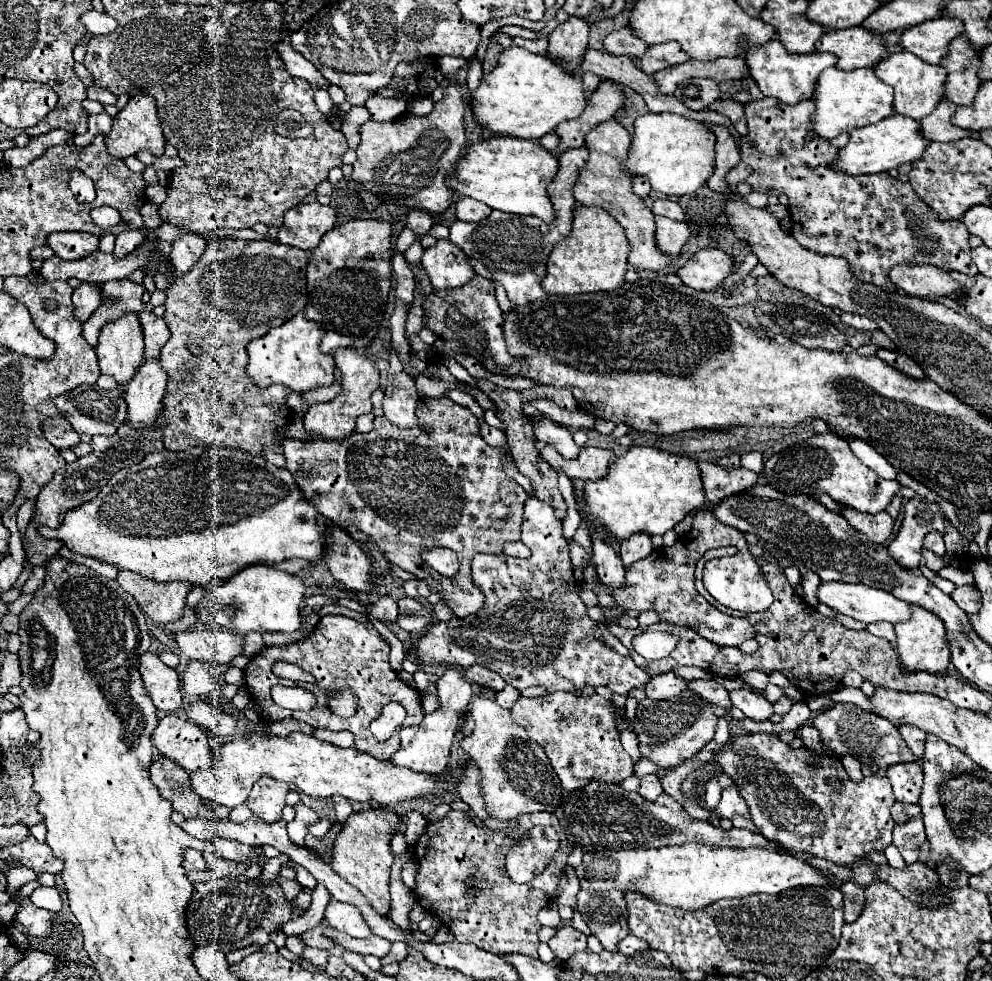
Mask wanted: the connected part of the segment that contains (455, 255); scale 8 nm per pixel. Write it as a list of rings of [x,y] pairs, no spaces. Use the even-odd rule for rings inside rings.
[[[437,240],[437,244],[425,250],[421,264],[429,276],[435,292],[463,286],[475,274],[467,264],[467,258],[449,240]]]

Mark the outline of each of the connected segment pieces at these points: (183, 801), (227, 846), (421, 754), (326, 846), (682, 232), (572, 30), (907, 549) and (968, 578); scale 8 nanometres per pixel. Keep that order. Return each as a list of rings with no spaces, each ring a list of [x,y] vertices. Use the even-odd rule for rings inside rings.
[[[155,756],[149,776],[153,784],[159,788],[161,796],[173,804],[173,810],[181,812],[185,818],[197,816],[205,820],[223,820],[229,816],[229,808],[217,806],[217,808],[207,808],[203,800],[193,792],[189,772],[181,768],[175,760],[167,756]]]
[[[215,838],[213,844],[221,850],[223,858],[227,860],[235,860],[235,862],[247,862],[253,858],[253,848],[235,840],[227,840],[227,838]]]
[[[447,668],[445,674],[437,682],[437,696],[439,696],[439,708],[433,714],[427,714],[419,726],[409,726],[399,732],[401,736],[401,748],[391,756],[391,762],[397,766],[407,766],[417,772],[425,774],[441,774],[447,768],[449,762],[449,750],[453,744],[455,734],[459,732],[459,724],[465,716],[467,704],[471,702],[473,688],[467,682],[467,678],[457,668]]]
[[[335,822],[333,826],[331,826],[331,830],[325,834],[325,836],[321,836],[321,838],[317,838],[317,836],[305,836],[305,846],[307,848],[311,848],[315,854],[317,854],[317,858],[325,858],[325,856],[329,856],[331,854],[331,850],[333,850],[333,844],[335,844],[335,838],[337,838],[337,834],[343,830],[343,824],[339,824],[339,822]]]
[[[655,216],[657,222],[657,244],[667,254],[679,254],[689,238],[689,226],[685,220],[669,220],[665,216]]]
[[[569,18],[551,32],[547,54],[553,60],[561,62],[563,68],[577,74],[583,52],[587,48],[587,36],[589,36],[589,24],[579,18]]]
[[[915,496],[905,504],[903,524],[895,540],[889,544],[889,554],[905,570],[915,570],[921,560],[923,538],[927,532],[945,532],[943,512],[935,502]]]
[[[945,566],[945,568],[941,568],[939,572],[937,572],[937,576],[941,576],[941,578],[947,578],[947,580],[951,580],[951,582],[955,582],[957,586],[961,586],[961,584],[973,584],[973,574],[967,570],[959,570],[959,568],[955,568],[955,566]]]

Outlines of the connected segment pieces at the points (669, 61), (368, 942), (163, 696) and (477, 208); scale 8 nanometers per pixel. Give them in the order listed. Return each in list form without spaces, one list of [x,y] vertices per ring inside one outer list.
[[[667,42],[667,44],[649,46],[649,50],[641,58],[637,58],[637,64],[639,64],[639,68],[643,68],[643,72],[655,74],[659,70],[665,70],[669,66],[677,66],[677,64],[683,64],[689,60],[691,60],[691,56],[687,52],[683,52],[681,44]]]
[[[329,930],[327,934],[329,934],[337,944],[345,946],[345,948],[351,950],[351,952],[359,952],[359,954],[373,954],[373,956],[377,956],[377,958],[385,958],[385,956],[389,954],[389,950],[391,950],[391,942],[381,940],[379,936],[369,936],[369,938],[361,940],[361,938],[351,938],[351,936],[347,936],[347,934],[343,934],[343,932],[337,932],[337,930]]]
[[[143,654],[139,660],[139,672],[145,688],[151,694],[153,704],[159,710],[177,710],[181,706],[181,684],[177,672],[161,662],[157,654]]]
[[[459,198],[455,210],[457,210],[457,218],[463,222],[475,222],[491,214],[491,208],[487,204],[473,198]]]

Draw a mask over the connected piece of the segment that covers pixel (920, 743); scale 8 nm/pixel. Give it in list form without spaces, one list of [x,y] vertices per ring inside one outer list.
[[[899,726],[899,732],[903,736],[903,740],[907,742],[909,750],[915,754],[915,758],[923,758],[925,752],[925,738],[927,734],[915,726]]]

